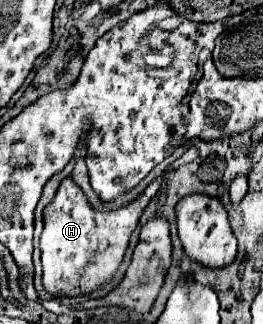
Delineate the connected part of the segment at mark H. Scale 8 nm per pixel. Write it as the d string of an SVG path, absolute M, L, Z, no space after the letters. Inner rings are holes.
M163 176L155 178L145 192L131 204L117 210L95 210L83 190L69 178L65 178L53 198L43 210L45 228L41 234L41 260L43 260L43 286L53 296L81 296L103 286L119 268L125 250L129 246L131 232L139 224L139 218L157 194Z

